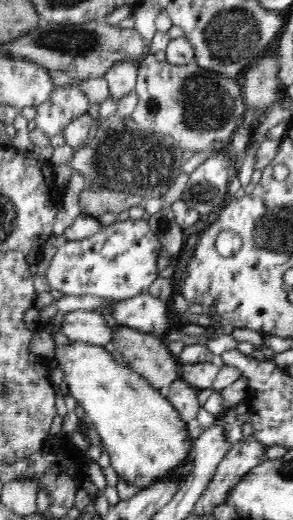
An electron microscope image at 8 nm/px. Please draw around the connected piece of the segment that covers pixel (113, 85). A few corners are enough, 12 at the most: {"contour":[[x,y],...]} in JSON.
{"contour":[[144,58],[120,60],[108,69],[109,96],[118,101],[135,90]]}

